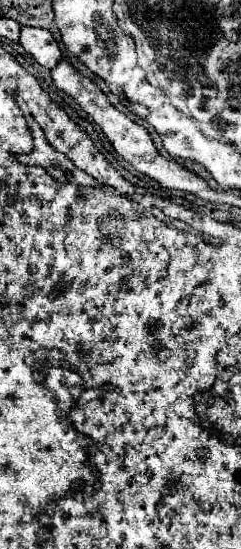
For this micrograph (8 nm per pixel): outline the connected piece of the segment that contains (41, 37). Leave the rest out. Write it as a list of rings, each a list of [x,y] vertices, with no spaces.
[[[21,27],[21,39],[19,45],[43,67],[53,69],[59,59],[61,59],[61,51],[57,41],[53,39],[51,31],[47,29],[39,29],[39,27]]]

